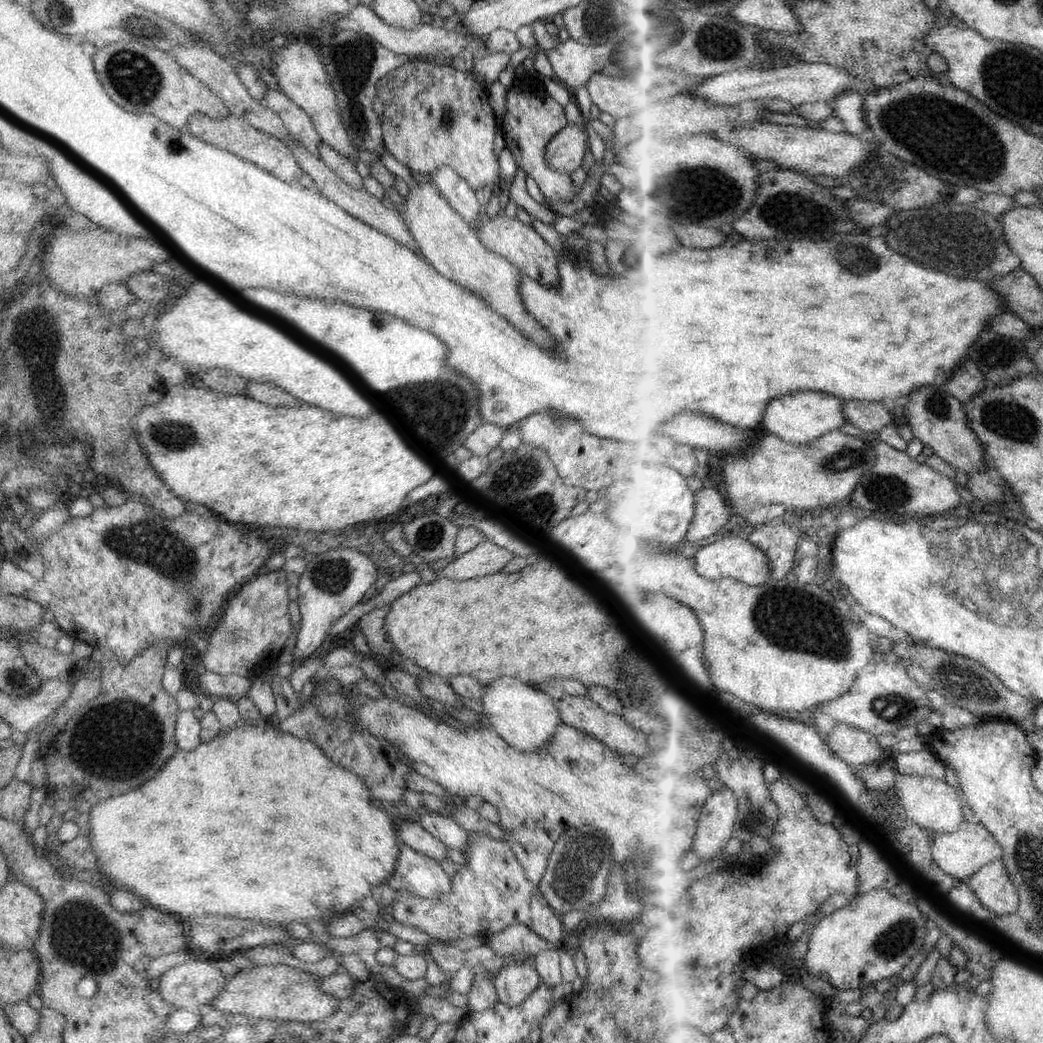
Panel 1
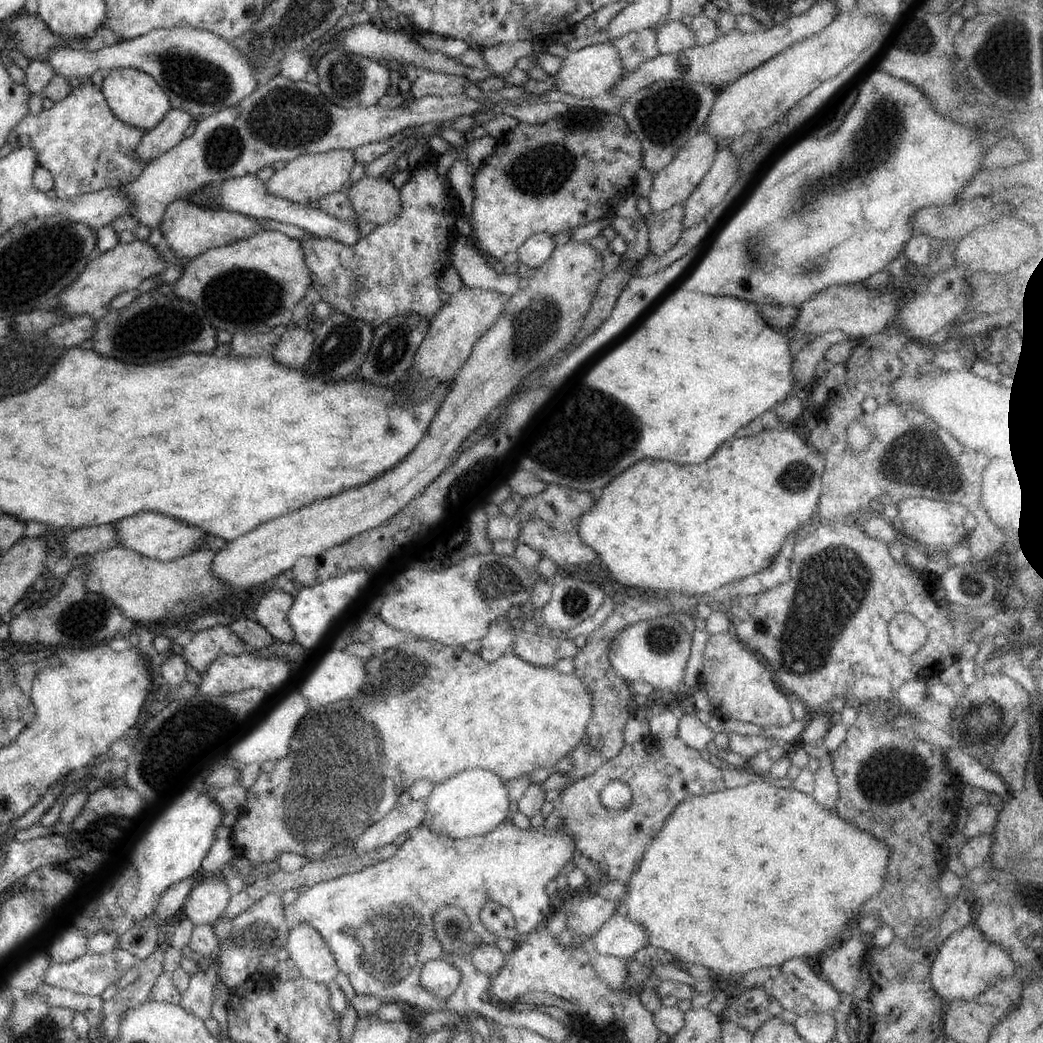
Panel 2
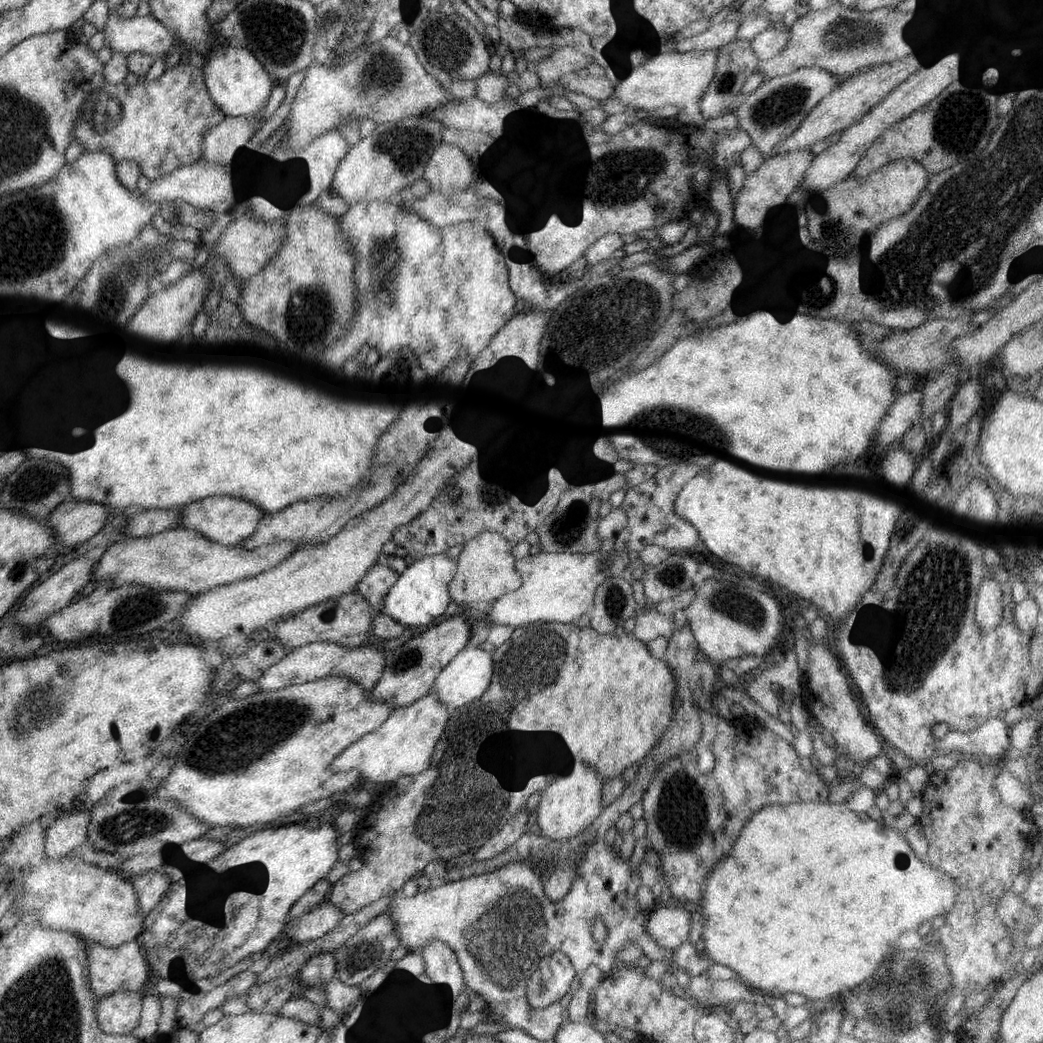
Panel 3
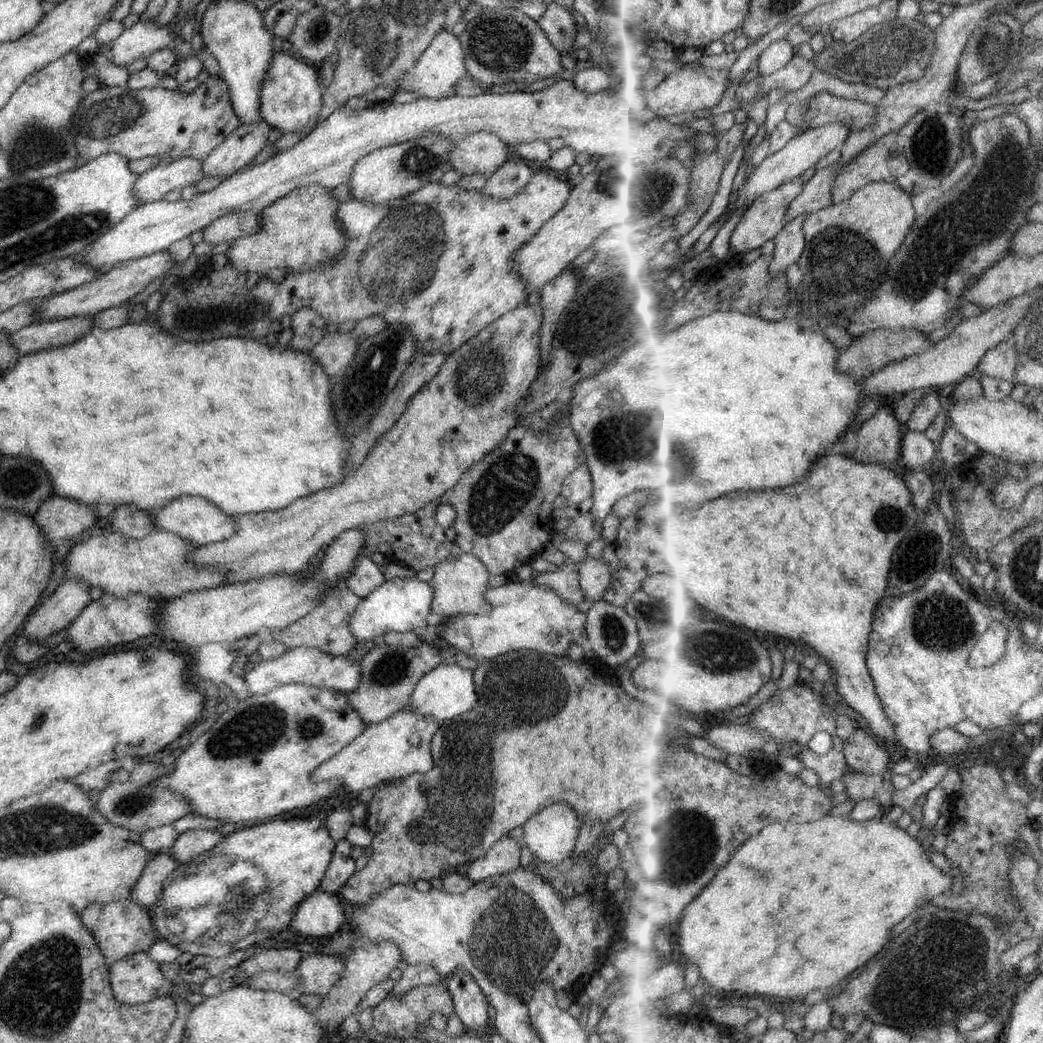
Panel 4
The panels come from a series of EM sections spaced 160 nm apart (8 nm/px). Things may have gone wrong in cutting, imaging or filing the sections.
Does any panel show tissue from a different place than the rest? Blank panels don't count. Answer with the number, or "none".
none

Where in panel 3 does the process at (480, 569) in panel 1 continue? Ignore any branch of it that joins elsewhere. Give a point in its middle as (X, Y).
(646, 626)

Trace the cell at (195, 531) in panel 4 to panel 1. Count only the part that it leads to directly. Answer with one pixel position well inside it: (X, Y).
(798, 418)

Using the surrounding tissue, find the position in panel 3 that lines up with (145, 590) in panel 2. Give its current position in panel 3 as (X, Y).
(244, 569)

